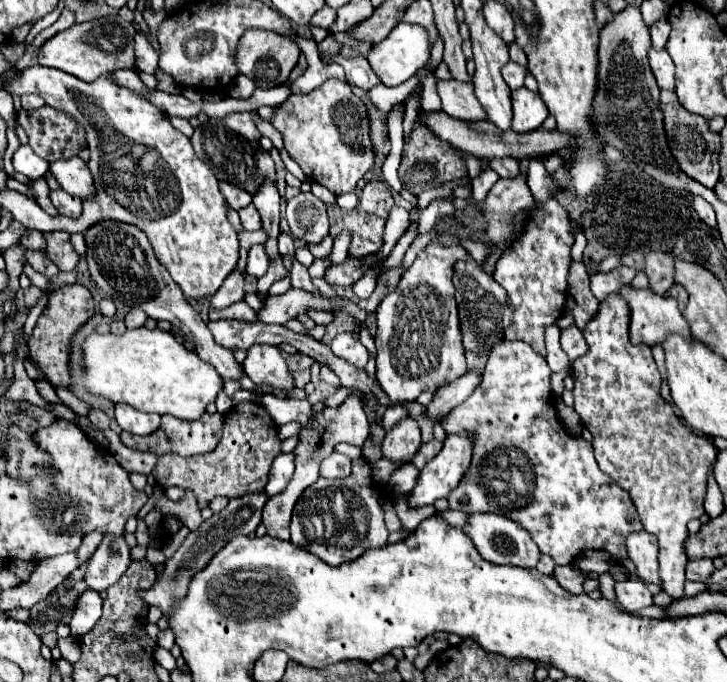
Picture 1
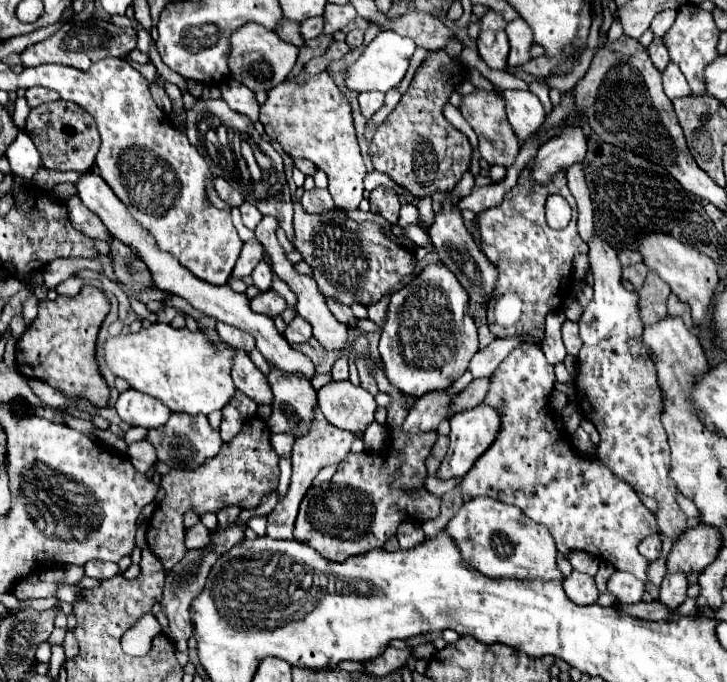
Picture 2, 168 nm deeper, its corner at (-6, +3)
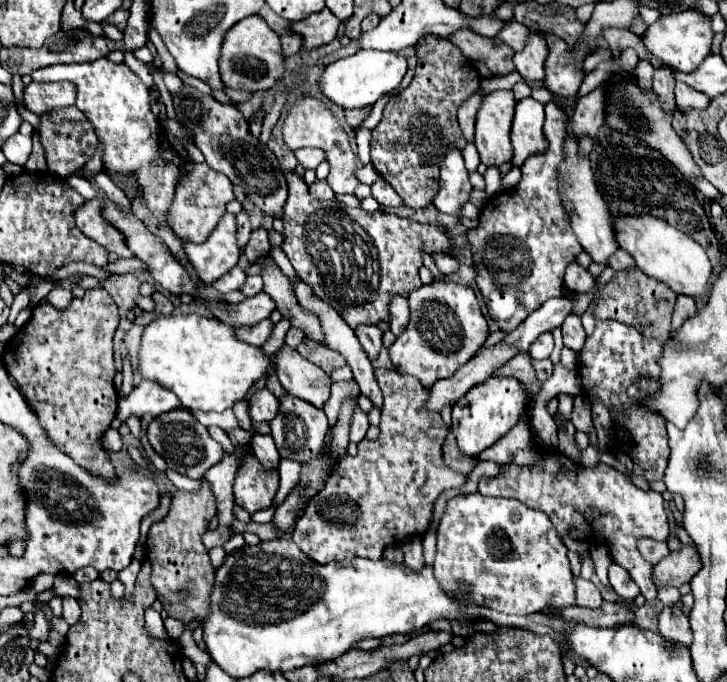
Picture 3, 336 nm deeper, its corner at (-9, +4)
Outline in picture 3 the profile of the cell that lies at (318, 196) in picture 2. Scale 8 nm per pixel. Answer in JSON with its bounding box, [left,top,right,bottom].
[310,180,334,200]

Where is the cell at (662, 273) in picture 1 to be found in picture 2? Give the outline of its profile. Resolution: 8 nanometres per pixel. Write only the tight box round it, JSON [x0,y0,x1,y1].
[639,271,671,325]

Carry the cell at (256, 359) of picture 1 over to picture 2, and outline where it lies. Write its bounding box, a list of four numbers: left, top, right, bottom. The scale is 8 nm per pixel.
[267,367,317,437]

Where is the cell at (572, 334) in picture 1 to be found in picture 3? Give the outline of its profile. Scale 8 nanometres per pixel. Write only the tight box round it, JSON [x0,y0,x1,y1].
[562,314,586,352]

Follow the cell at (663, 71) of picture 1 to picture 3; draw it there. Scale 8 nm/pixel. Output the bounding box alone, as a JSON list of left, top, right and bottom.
[676,82,710,110]

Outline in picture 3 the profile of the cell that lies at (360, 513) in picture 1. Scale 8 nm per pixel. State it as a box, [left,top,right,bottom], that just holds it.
[292,368,466,564]

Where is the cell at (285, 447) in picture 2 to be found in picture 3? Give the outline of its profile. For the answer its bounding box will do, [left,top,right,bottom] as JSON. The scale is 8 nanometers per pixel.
[272,460,300,508]

